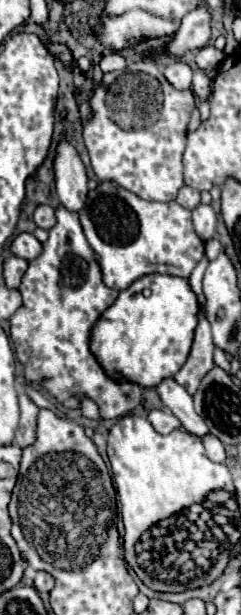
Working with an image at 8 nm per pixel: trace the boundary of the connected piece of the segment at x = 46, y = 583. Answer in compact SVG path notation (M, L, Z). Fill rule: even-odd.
M38 571L36 579L34 579L34 587L38 591L46 591L48 593L54 587L54 577L50 573L46 573L46 571Z

